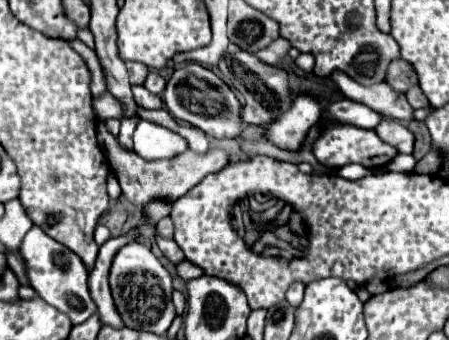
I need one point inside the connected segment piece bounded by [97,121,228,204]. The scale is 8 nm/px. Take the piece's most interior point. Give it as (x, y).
(141, 180)

